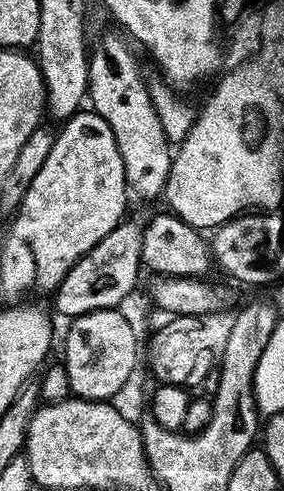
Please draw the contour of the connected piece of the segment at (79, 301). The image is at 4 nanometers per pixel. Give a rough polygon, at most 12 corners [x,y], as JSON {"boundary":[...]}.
{"boundary":[[131,209],[55,289],[73,318],[115,308],[142,271],[149,215]]}

